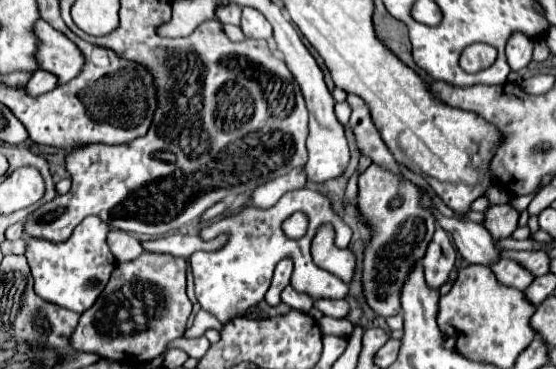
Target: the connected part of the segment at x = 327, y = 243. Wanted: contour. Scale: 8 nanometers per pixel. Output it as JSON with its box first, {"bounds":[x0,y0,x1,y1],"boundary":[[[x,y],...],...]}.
{"bounds":[311,225,357,285],"boundary":[[[331,225],[319,227],[319,231],[317,231],[317,235],[311,243],[311,255],[313,255],[313,261],[321,269],[333,273],[343,283],[349,285],[353,281],[357,257],[355,257],[353,251],[339,249],[335,245],[335,231],[333,231]]]}

